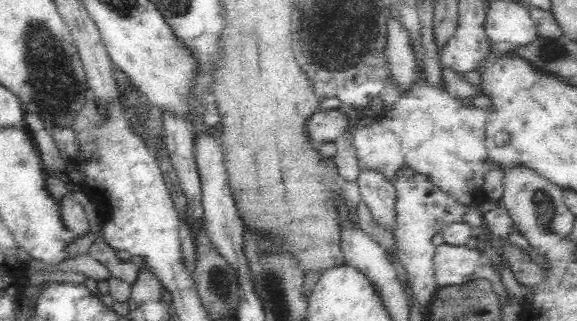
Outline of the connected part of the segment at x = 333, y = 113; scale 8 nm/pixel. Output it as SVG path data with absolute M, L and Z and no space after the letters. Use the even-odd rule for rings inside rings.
M340 108L319 109L309 118L307 127L312 140L317 144L334 142L335 138L347 131L348 116Z

